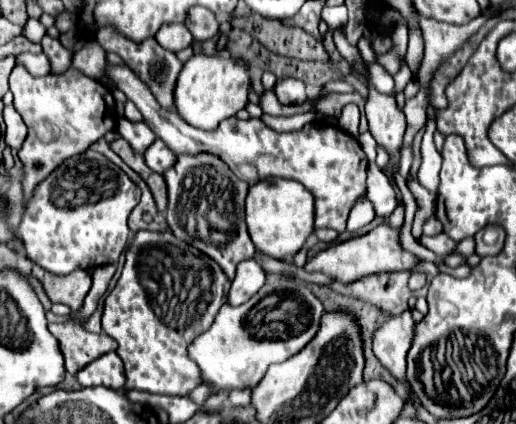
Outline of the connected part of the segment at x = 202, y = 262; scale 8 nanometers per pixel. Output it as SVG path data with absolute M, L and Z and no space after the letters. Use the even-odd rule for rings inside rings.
M138 232L126 250L126 264L114 290L104 300L102 330L118 342L116 354L124 362L126 390L144 390L150 394L188 396L200 384L200 370L188 358L186 346L212 326L218 308L226 302L230 280L222 268L192 246L180 246L170 232Z

